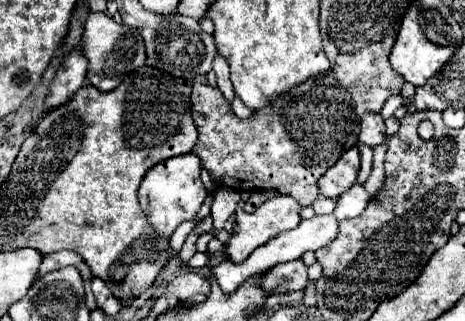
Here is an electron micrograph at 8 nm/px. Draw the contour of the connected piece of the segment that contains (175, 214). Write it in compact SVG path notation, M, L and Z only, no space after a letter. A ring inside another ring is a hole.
M188 153L154 165L142 179L138 189L140 207L160 237L170 239L178 225L194 219L196 213L200 211L200 205L208 195L206 187L200 181L200 169L202 169L200 159L194 153Z

